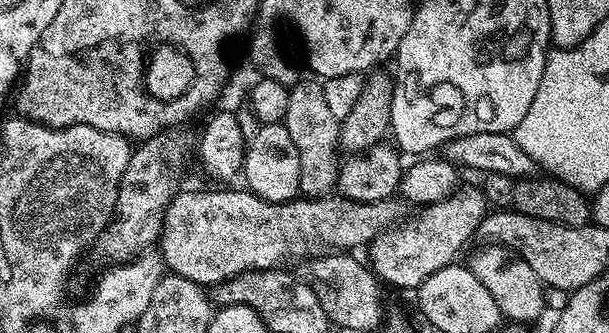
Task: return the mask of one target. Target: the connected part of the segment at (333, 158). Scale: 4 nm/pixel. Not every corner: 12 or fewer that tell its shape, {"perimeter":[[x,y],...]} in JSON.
{"perimeter":[[322,83],[290,85],[282,123],[301,158],[300,193],[337,188],[341,121]]}

